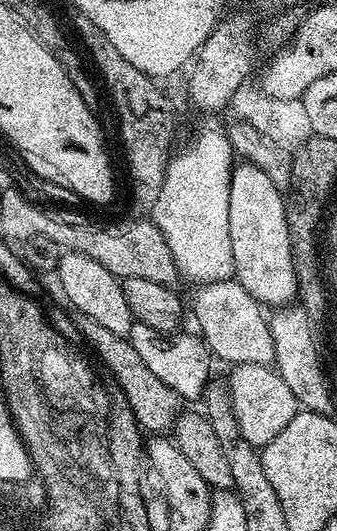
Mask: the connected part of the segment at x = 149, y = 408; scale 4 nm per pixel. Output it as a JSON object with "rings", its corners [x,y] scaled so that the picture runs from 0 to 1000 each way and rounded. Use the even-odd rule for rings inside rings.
{"rings":[[[223,586],[217,599],[243,644],[270,657],[279,674],[303,685],[318,704],[338,714],[368,740],[362,757],[374,761],[386,787],[398,795],[404,789],[436,810],[436,815],[504,814],[519,798],[519,789],[537,776],[531,744],[513,740],[513,733],[501,733],[501,725],[487,725],[430,689],[430,680],[409,669],[407,657],[395,657],[380,633],[332,627],[326,620],[312,620],[312,612],[276,605],[276,597],[237,586]]]}

